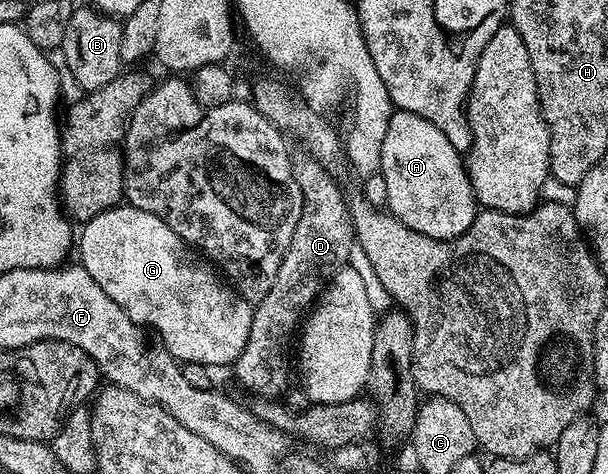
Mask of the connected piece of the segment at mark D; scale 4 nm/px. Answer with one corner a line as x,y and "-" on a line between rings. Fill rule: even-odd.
310,157
302,158
296,158
293,163
295,180
301,189
303,198
301,217
297,221
297,229
293,229
293,241
289,245
289,249
285,249
281,269
277,269
277,277
273,277
273,285
269,285
269,293
265,293
265,297
260,303
254,304
249,341
245,341
245,349
241,349
241,353
235,358
233,364
236,381
245,390
252,391
250,394
255,397
279,397
288,390
287,378
290,377
291,371
293,375
293,336
296,334
305,312
319,298
323,288
331,282
332,277
342,267
348,266
349,251
357,243
355,226
351,224
349,199
346,194
343,196
342,189
335,184
336,176
325,170
319,160

